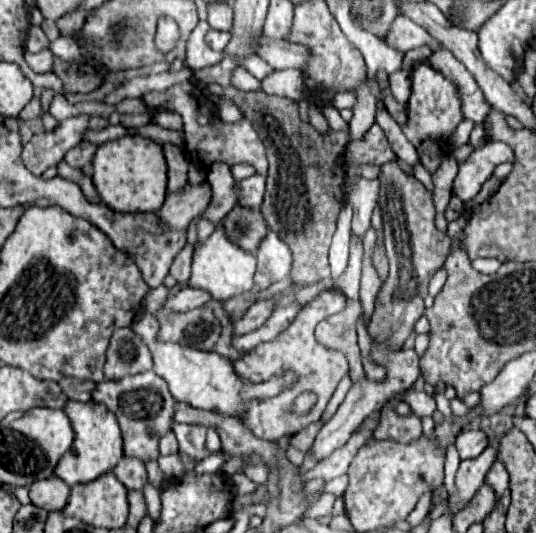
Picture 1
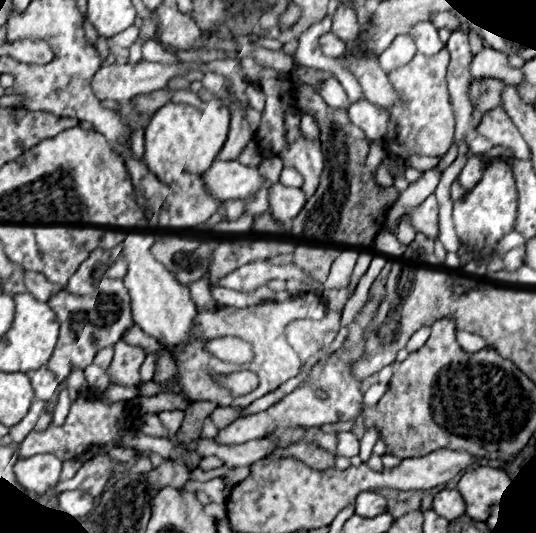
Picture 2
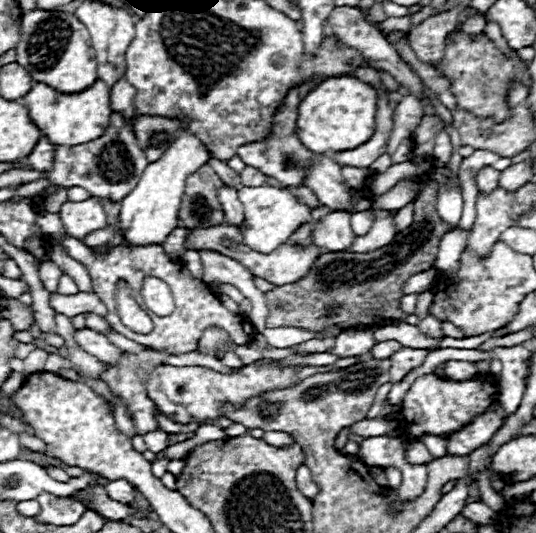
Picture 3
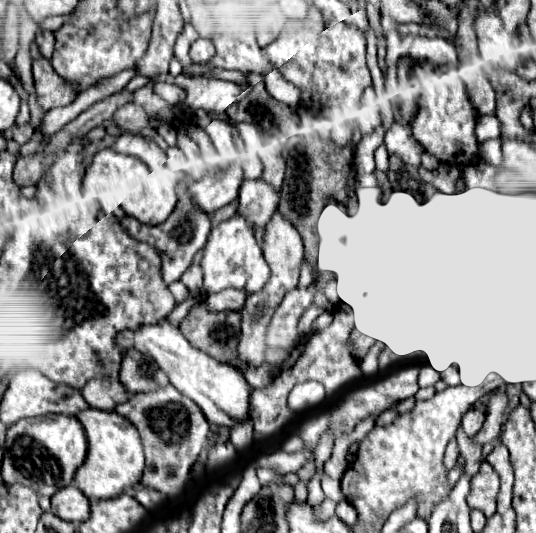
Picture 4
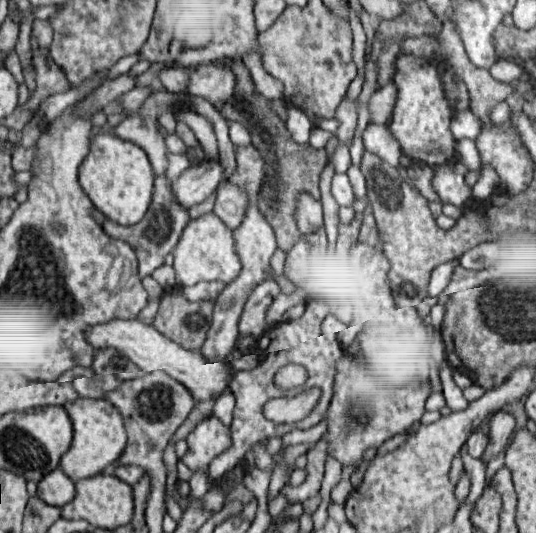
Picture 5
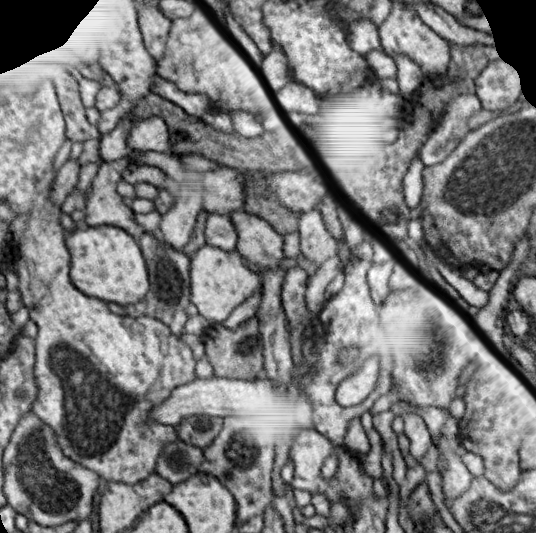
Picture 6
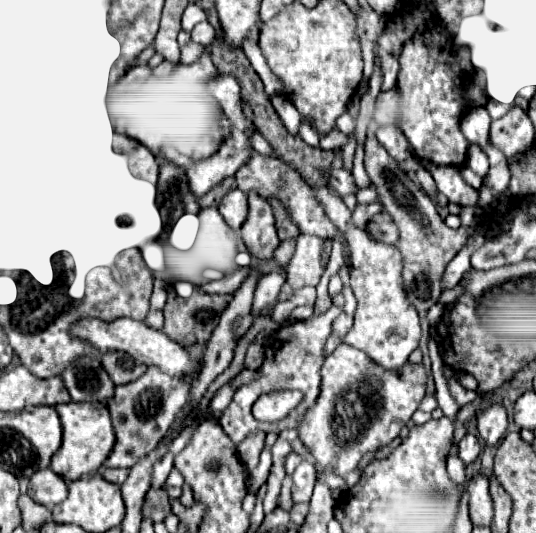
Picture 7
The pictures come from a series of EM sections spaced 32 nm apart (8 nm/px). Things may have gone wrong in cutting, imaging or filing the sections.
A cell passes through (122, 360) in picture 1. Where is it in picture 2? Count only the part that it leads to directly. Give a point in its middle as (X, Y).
(94, 278)

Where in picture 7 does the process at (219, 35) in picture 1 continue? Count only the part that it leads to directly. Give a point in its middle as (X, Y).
(204, 34)

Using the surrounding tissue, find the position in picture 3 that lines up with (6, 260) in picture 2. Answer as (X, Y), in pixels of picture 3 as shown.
(122, 54)

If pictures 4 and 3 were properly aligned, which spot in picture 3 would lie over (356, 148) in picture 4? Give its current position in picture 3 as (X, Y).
(396, 321)

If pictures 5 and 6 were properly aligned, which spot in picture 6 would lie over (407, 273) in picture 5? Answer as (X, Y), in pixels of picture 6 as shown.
(377, 203)

